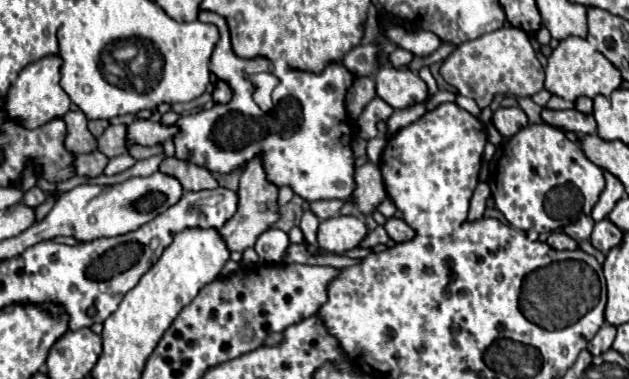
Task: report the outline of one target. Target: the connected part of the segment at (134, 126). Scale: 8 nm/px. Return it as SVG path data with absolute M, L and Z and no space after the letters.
M148 119L132 121L128 125L128 145L130 143L140 143L146 147L152 147L156 143L162 143L170 137L176 135L176 127L164 127L160 123L152 123Z

